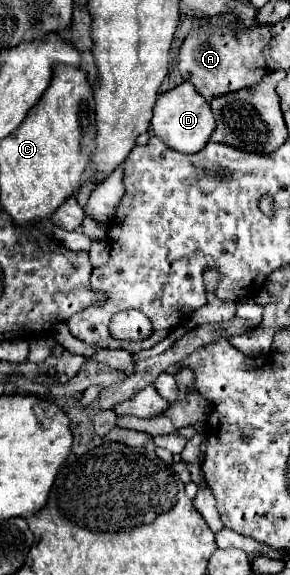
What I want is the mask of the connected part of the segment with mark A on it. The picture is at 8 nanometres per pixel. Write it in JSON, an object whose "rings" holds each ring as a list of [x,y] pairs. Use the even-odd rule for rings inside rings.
{"rings":[[[270,25],[238,33],[234,33],[232,27],[226,29],[198,27],[188,33],[188,37],[180,47],[180,61],[178,61],[180,75],[184,77],[184,81],[190,81],[206,101],[238,89],[254,87],[270,71],[264,57],[264,49],[268,47],[270,39],[272,39]]]}

